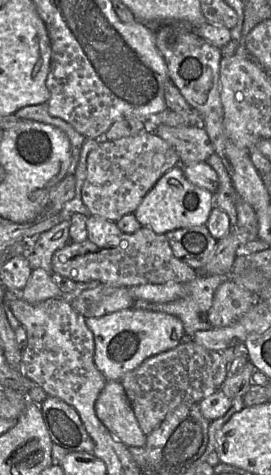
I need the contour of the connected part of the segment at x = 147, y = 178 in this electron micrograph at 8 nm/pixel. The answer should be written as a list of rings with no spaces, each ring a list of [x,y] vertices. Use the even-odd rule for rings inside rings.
[[[143,131],[134,136],[116,140],[99,140],[99,144],[87,157],[87,172],[81,198],[91,215],[116,222],[126,214],[133,214],[143,197],[172,167],[179,165],[177,152],[165,140],[154,133]]]

